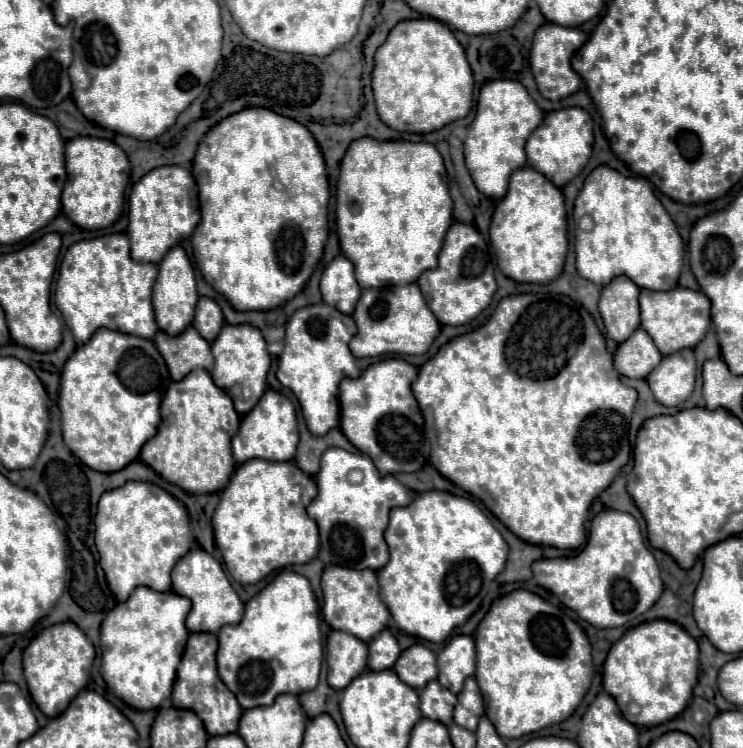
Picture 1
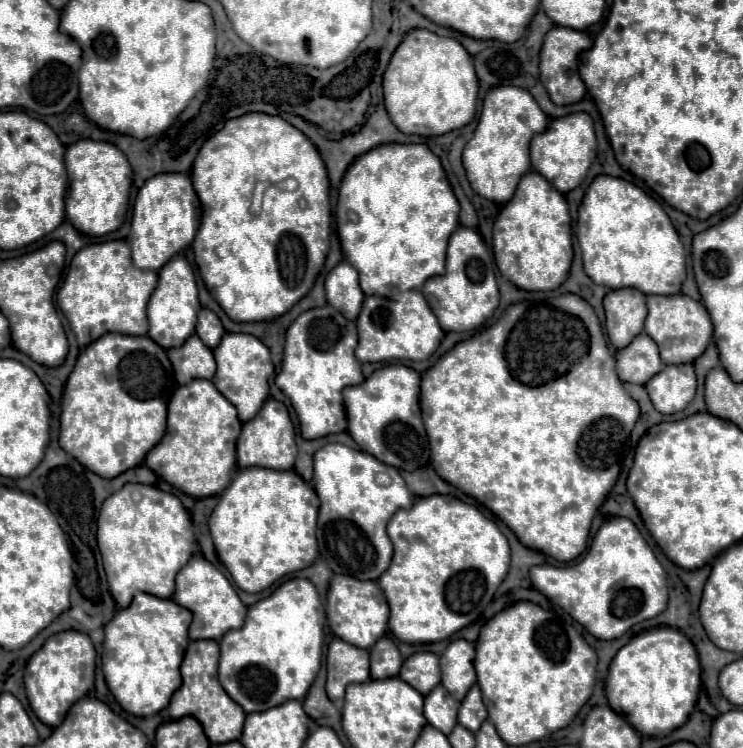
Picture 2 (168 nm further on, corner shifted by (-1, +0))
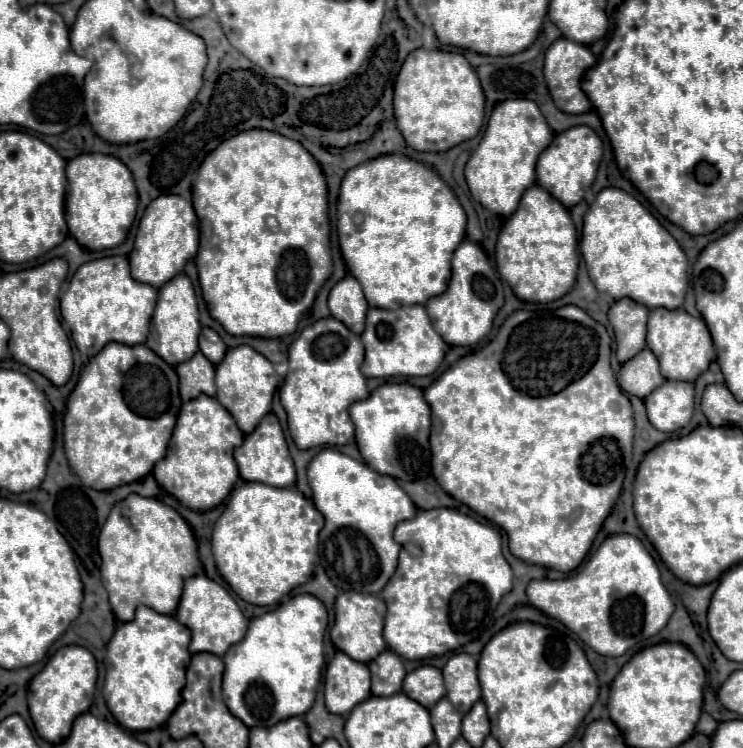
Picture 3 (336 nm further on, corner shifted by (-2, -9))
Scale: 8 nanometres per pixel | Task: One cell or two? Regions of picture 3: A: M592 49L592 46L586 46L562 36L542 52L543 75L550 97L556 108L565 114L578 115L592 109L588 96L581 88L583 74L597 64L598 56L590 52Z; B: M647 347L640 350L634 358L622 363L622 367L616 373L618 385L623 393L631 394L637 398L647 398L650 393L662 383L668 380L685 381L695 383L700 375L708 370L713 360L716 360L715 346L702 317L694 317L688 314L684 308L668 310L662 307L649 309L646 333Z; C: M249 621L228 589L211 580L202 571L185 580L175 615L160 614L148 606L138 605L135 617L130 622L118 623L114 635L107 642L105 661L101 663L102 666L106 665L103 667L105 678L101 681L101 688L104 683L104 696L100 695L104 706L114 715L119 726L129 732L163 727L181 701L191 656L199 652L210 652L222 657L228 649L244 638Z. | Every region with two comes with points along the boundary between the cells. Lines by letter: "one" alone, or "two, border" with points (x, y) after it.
A: one
B: two, border (647, 346), (655, 356), (659, 371), (666, 378)
C: two, border (175, 615), (175, 618), (183, 623), (190, 632), (188, 648), (192, 655)

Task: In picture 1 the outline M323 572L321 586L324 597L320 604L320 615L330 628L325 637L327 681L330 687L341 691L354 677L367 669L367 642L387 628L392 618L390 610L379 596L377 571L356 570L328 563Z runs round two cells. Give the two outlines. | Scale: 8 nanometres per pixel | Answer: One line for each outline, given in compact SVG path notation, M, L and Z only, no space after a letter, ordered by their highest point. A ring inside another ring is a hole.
M328 563L323 572L321 586L324 597L320 604L320 615L331 630L341 630L353 634L361 641L370 642L374 636L387 628L392 618L390 610L379 596L377 571L356 570Z
M331 630L325 637L325 663L328 683L339 691L367 669L367 642L341 630Z

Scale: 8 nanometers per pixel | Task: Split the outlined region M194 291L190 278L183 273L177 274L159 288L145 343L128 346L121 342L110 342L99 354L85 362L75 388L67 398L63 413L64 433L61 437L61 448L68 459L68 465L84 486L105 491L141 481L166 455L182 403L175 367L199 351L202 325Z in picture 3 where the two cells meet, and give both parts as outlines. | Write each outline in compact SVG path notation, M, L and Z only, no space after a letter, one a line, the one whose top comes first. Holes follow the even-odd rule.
M183 273L165 282L158 291L158 301L149 323L149 334L145 339L145 345L170 366L176 367L180 362L188 361L199 351L202 325L199 322L199 307L194 291L190 278Z
M110 342L99 354L85 362L75 388L67 398L63 413L64 433L61 437L61 448L70 469L84 486L98 491L112 490L141 481L166 455L181 403L179 376L175 366L164 362L153 350L148 349L145 343L128 346L121 342Z

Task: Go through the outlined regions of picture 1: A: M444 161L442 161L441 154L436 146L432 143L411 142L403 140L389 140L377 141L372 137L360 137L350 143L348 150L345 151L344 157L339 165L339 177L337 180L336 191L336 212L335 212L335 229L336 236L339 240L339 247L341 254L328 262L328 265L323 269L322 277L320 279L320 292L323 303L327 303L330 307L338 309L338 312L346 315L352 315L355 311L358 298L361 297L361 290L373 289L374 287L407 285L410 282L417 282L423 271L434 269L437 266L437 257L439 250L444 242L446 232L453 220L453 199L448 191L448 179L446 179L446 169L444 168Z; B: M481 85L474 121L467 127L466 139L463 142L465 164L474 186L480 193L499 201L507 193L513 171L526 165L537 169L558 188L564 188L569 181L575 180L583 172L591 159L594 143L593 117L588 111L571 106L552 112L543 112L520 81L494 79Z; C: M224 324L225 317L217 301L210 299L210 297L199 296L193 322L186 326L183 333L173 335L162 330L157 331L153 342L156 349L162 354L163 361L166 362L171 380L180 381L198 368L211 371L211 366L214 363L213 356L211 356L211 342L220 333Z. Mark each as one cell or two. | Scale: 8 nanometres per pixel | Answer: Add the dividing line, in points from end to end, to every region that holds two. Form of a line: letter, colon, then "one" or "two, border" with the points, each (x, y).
A: two, border (341, 254), (343, 253), (353, 265), (353, 273), (361, 289)
B: two, border (545, 112), (541, 123), (525, 141), (526, 164)
C: two, border (191, 323), (200, 334), (210, 342)

